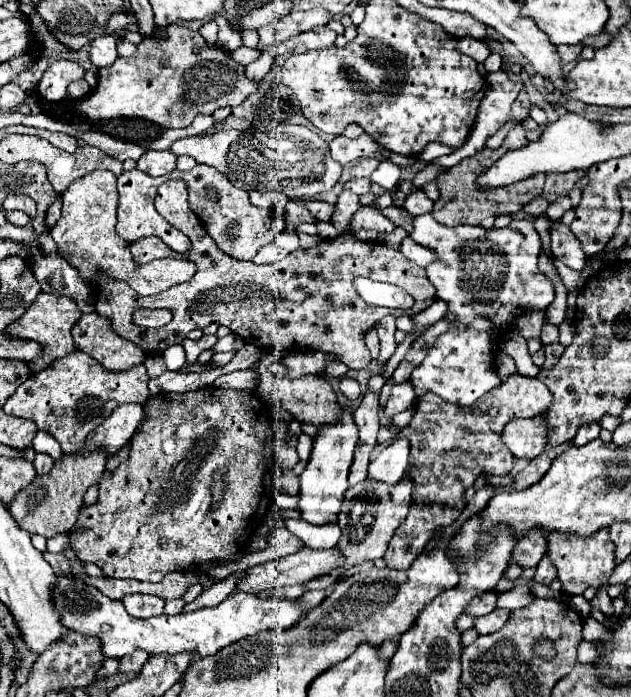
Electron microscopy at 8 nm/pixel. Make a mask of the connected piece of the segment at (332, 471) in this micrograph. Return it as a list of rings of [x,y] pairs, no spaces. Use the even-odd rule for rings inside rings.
[[[342,407],[342,419],[338,423],[318,427],[318,435],[314,437],[310,461],[304,469],[304,473],[300,475],[298,509],[302,513],[302,519],[306,519],[308,523],[324,525],[324,523],[336,521],[344,493],[350,487],[348,485],[348,469],[352,465],[356,443],[358,443],[358,429],[352,421],[352,409],[350,407]]]

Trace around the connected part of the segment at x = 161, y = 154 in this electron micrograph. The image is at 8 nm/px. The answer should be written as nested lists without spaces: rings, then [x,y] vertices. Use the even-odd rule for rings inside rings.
[[[148,151],[138,159],[138,169],[152,177],[166,175],[176,169],[176,155],[170,151]]]

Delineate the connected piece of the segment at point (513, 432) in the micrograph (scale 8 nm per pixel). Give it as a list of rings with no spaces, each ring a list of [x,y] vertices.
[[[536,415],[530,419],[512,419],[504,427],[502,439],[514,457],[534,459],[544,453],[548,445],[546,431],[548,427],[544,415]]]

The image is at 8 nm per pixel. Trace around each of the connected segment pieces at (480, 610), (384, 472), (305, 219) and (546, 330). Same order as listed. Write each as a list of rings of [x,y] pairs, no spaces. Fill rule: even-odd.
[[[488,591],[484,595],[478,595],[468,607],[466,607],[466,613],[474,615],[474,617],[480,617],[480,615],[488,615],[490,611],[496,609],[496,599],[500,597],[500,593],[494,593],[494,591]]]
[[[396,433],[394,441],[386,449],[382,449],[382,453],[376,457],[376,461],[370,463],[368,475],[378,481],[398,483],[400,475],[408,467],[408,451],[410,451],[410,445],[406,443],[406,439],[402,439]]]
[[[289,201],[285,207],[285,221],[288,225],[294,227],[299,226],[301,223],[315,224],[319,222],[305,207],[298,205],[294,201]]]
[[[546,323],[542,328],[541,340],[543,344],[557,343],[559,341],[558,327]]]

